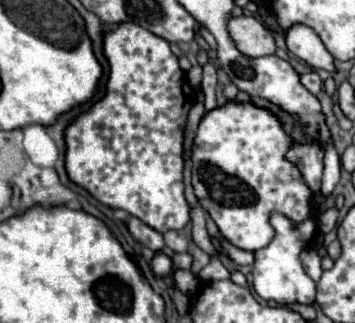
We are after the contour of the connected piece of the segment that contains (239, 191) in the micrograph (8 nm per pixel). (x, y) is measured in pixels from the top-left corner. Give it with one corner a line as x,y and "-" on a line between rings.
228,101
222,107
206,111
196,137
192,141
192,187
204,211
212,217
222,237
230,241
234,247
244,251
264,249
268,241
276,235
270,225
272,213
284,213
292,217
292,221
304,221
308,213
312,213
312,193
308,193
308,185
300,181
300,173
296,173
296,165
292,161
284,161
284,153
288,153
288,133
278,115
264,107
256,107
254,103
236,103

